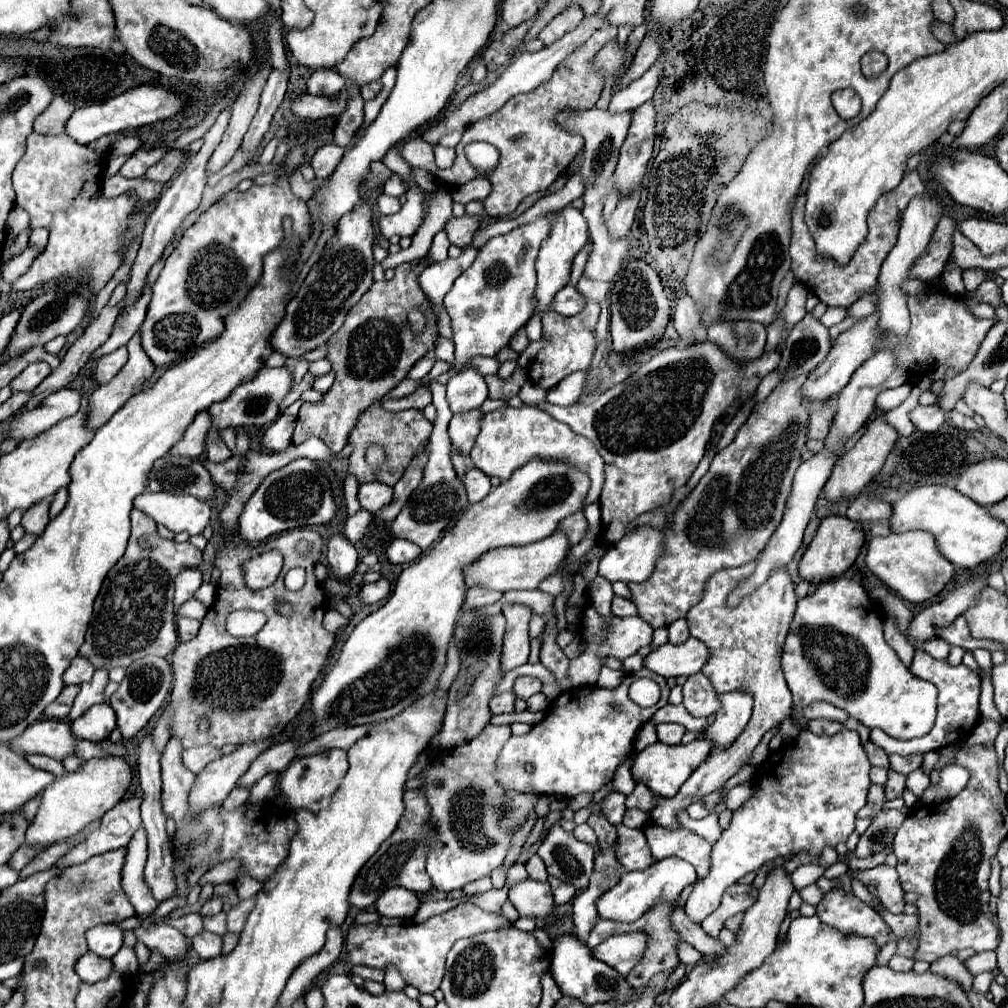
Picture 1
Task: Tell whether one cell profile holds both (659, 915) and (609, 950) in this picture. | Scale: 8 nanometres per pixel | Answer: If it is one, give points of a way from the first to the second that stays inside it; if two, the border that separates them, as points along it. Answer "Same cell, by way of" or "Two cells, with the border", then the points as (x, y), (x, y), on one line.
Two cells, with the border (616, 935), (639, 931), (647, 936), (647, 948), (643, 952), (643, 957), (629, 972), (627, 977)

